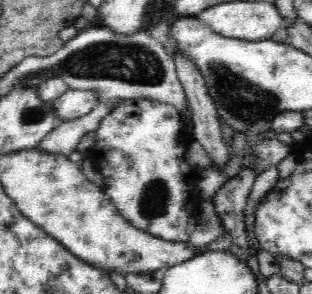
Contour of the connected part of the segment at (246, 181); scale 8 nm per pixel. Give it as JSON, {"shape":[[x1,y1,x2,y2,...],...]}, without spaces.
{"shape":[[249,165,242,167,235,176,230,177,230,181,217,191,213,201,221,224,232,235,232,243,244,250,248,249,249,237,244,232,242,211,245,211,252,184,256,181,257,176,258,173,253,167,249,167]]}

